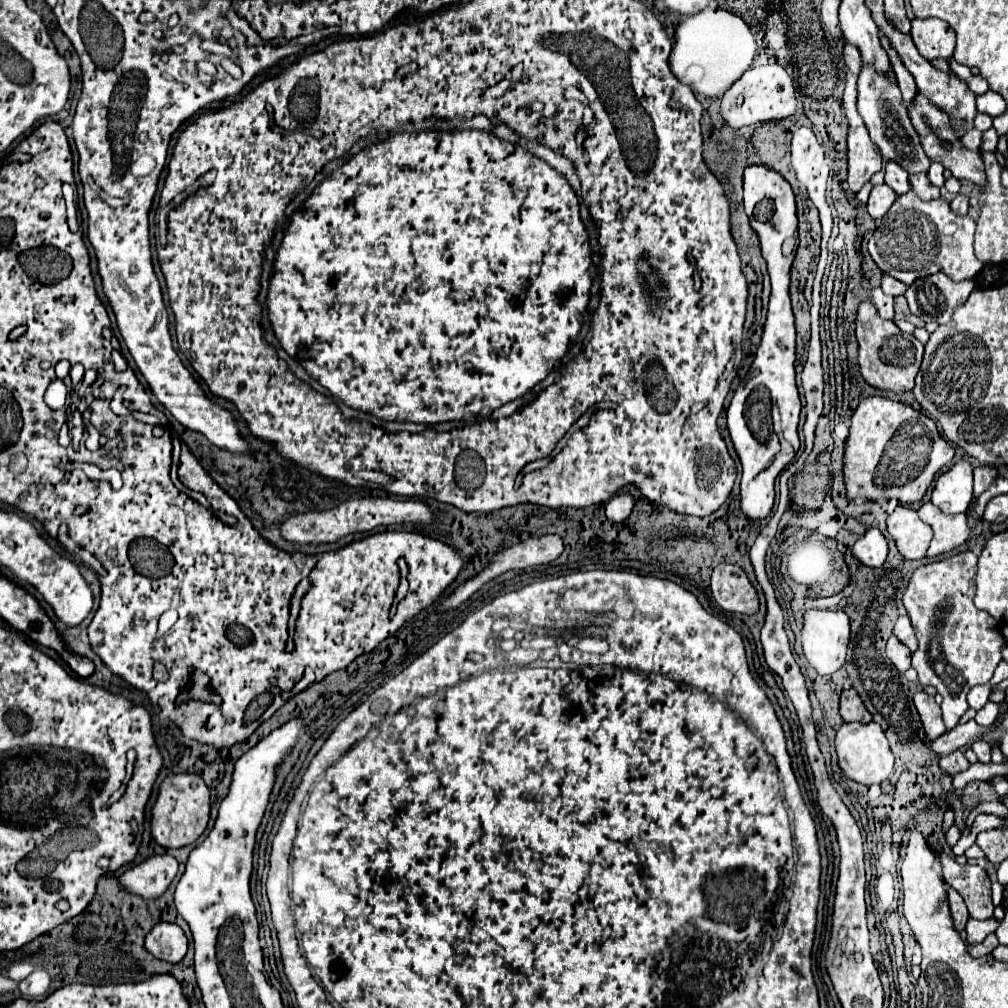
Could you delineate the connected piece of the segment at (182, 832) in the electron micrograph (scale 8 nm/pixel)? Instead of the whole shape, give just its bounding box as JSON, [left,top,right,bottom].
[152,773,210,849]

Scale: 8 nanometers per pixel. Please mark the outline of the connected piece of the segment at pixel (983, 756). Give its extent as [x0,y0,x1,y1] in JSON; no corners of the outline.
[972,741,990,763]

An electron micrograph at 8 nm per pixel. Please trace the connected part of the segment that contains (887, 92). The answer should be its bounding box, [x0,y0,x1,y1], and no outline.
[858,67,930,173]

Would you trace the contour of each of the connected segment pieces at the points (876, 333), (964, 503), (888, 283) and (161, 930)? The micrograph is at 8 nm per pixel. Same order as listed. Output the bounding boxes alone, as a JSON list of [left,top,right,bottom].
[[856,299,924,393],[930,461,972,513],[882,275,908,297],[146,923,188,963]]

